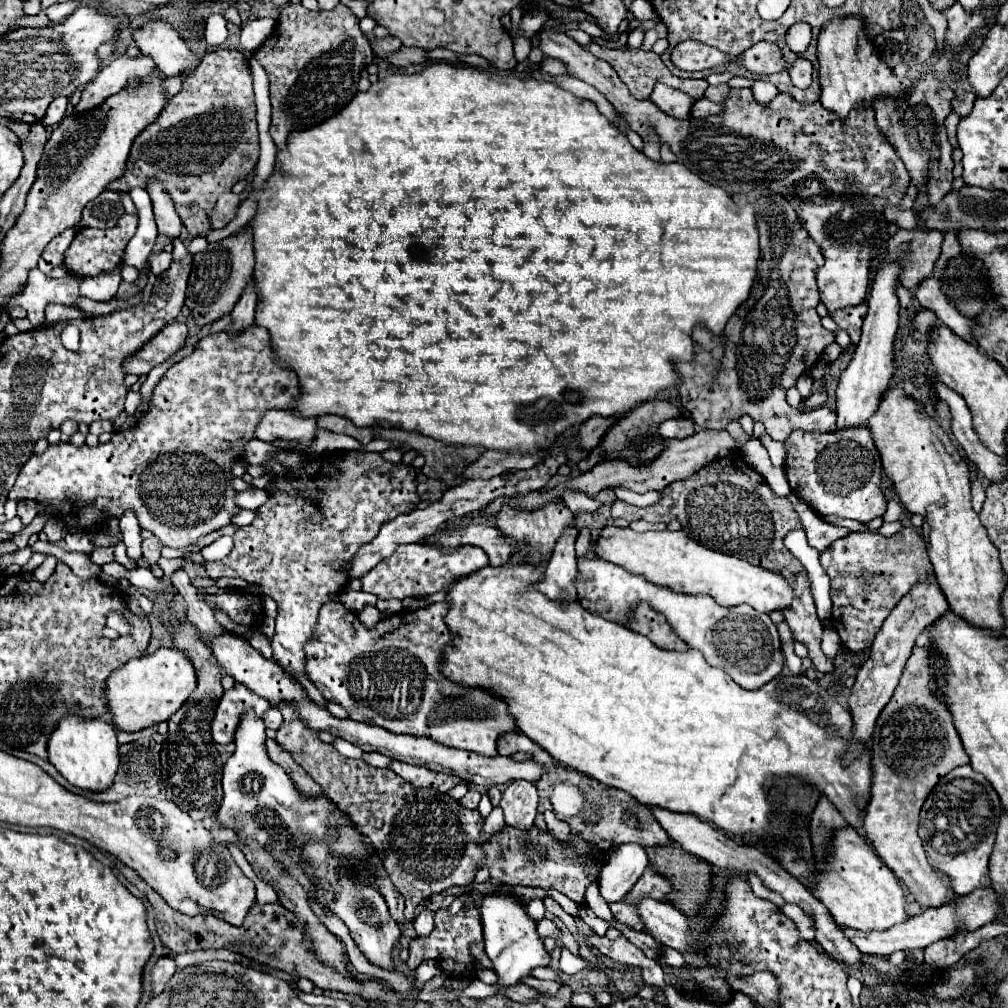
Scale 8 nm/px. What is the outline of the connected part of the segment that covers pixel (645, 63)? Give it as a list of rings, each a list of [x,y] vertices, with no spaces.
[[[590,43],[590,45],[588,45],[588,51],[590,51],[592,55],[596,55],[596,57],[608,61],[608,63],[616,69],[618,77],[628,85],[630,93],[632,93],[636,99],[648,99],[656,83],[666,83],[666,85],[670,85],[670,87],[674,87],[674,89],[678,89],[678,91],[682,91],[682,93],[686,93],[686,95],[690,95],[690,97],[694,97],[694,99],[700,99],[700,97],[704,95],[704,91],[706,91],[706,81],[704,81],[704,79],[680,79],[680,77],[674,77],[674,75],[668,71],[668,67],[662,63],[660,55],[656,55],[654,51],[630,49],[630,47],[622,51],[622,49],[600,47],[600,45],[596,45],[596,43]]]

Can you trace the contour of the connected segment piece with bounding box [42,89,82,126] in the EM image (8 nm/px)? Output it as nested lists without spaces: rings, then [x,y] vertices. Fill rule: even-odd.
[[[76,89],[74,91],[74,95],[71,95],[70,98],[67,97],[58,97],[52,101],[46,111],[45,116],[42,119],[42,123],[44,126],[53,126],[58,124],[59,121],[64,119],[67,105],[71,103],[76,106],[78,101],[81,99],[81,90]]]

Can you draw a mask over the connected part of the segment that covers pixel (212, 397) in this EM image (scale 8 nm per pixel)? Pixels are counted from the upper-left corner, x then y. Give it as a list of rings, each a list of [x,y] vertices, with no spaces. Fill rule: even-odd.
[[[252,325],[250,329],[246,329],[242,335],[238,335],[234,341],[228,339],[226,333],[216,333],[216,335],[208,335],[204,339],[200,339],[192,351],[192,355],[184,357],[182,361],[178,361],[176,365],[172,365],[164,377],[158,381],[158,385],[154,387],[152,391],[152,397],[148,401],[148,411],[146,415],[130,429],[130,431],[124,431],[124,433],[112,433],[112,439],[104,445],[98,445],[98,447],[88,447],[88,445],[82,445],[82,447],[74,447],[72,443],[58,443],[58,445],[50,445],[44,453],[40,455],[32,455],[28,459],[28,463],[22,467],[14,487],[12,487],[12,501],[22,501],[22,499],[32,499],[32,501],[38,501],[38,503],[48,503],[52,505],[56,511],[58,511],[58,517],[66,523],[66,527],[70,527],[72,531],[90,531],[90,529],[96,529],[100,525],[104,525],[110,517],[116,517],[120,519],[124,515],[124,511],[134,511],[136,517],[138,517],[138,523],[142,529],[148,529],[152,531],[166,547],[188,547],[192,543],[196,543],[200,537],[216,531],[216,529],[222,529],[226,525],[230,525],[230,519],[232,515],[236,515],[240,509],[236,507],[234,503],[234,495],[236,491],[232,489],[230,481],[232,481],[232,473],[230,473],[230,465],[234,459],[242,457],[244,455],[244,445],[254,439],[254,429],[258,425],[258,421],[262,419],[262,415],[268,411],[268,409],[292,409],[294,407],[294,401],[298,397],[298,379],[296,379],[296,373],[294,371],[288,371],[288,369],[282,369],[270,349],[270,335],[266,329],[262,327],[256,327]]]

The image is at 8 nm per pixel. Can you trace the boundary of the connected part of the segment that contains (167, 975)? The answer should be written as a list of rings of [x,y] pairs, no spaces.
[[[160,957],[156,967],[152,969],[152,993],[158,995],[160,991],[164,991],[166,981],[170,981],[174,973],[176,973],[174,959],[172,957]]]

